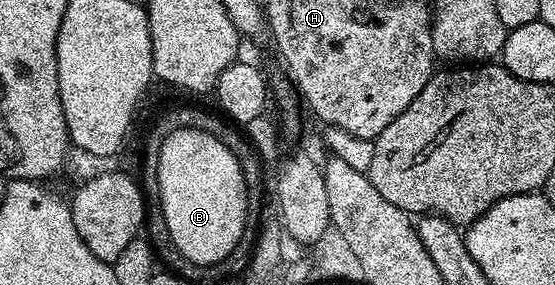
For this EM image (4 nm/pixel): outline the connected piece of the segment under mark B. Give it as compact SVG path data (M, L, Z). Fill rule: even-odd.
M178 128L166 135L158 148L158 202L164 224L168 224L168 232L172 236L174 247L197 265L216 265L224 260L236 248L241 233L244 232L246 212L246 185L240 164L236 156L216 136L203 130Z

